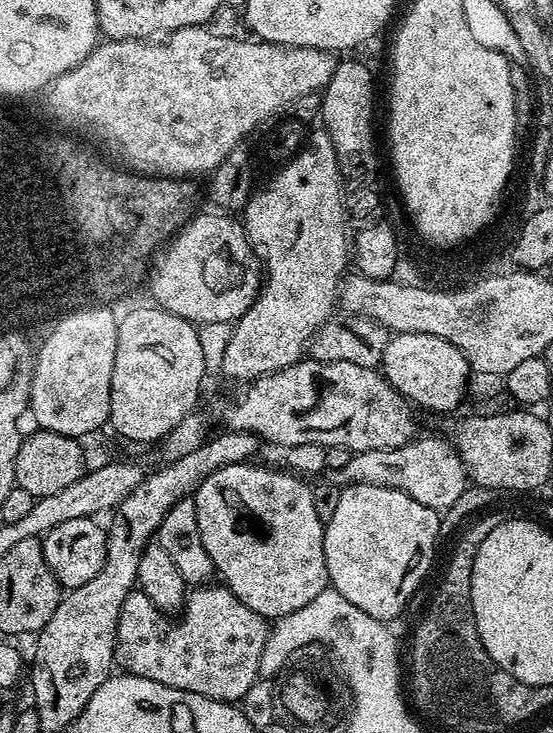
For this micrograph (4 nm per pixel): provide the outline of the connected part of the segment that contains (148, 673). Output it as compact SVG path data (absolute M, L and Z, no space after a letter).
M226 586L212 587L193 587L179 618L169 618L165 613L159 612L144 592L131 591L122 606L117 626L115 655L119 663L124 663L131 675L162 682L162 686L190 690L215 700L243 701L246 690L250 690L250 686L254 686L260 676L262 650L266 650L270 624L265 617L250 610L250 606L241 602Z

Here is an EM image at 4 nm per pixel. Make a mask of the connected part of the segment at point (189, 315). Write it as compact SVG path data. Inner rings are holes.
M211 214L212 216L195 217L194 227L196 226L196 236L187 236L187 231L180 231L172 239L167 242L166 247L155 257L154 263L150 268L150 275L146 280L146 288L152 291L152 296L157 305L166 312L173 312L176 316L181 316L183 320L189 320L191 324L203 326L208 323L226 323L231 325L239 320L242 314L246 314L246 310L250 304L256 301L259 291L262 287L262 264L253 251L250 251L248 243L248 233L244 230L244 225L239 219L233 218L228 214Z

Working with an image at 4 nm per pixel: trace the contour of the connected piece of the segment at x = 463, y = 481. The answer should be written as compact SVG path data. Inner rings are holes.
M428 436L425 440L413 439L410 444L397 448L382 450L366 450L352 454L349 462L341 469L333 471L331 483L347 486L350 484L373 484L386 486L394 490L402 490L402 494L410 494L422 506L443 510L452 508L460 500L464 487L469 487L468 472L464 468L462 458L457 455L455 447L444 440L435 440Z

